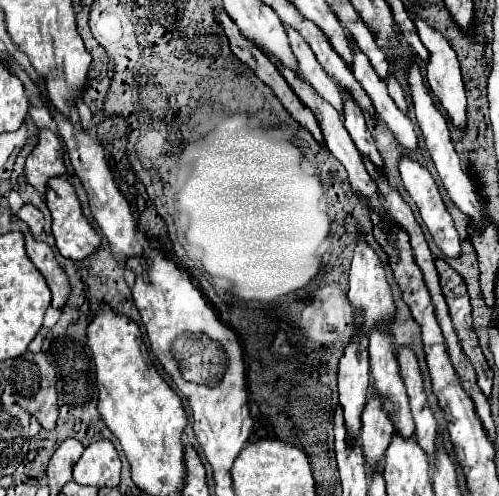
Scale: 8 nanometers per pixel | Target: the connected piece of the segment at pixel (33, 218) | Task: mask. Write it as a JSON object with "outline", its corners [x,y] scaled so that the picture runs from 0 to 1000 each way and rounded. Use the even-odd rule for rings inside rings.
{"outline":[[[56,409],[56,413],[48,413],[48,417],[36,425],[36,438],[56,450],[64,474],[76,482],[80,470],[84,470],[84,458],[88,458],[88,433],[80,429],[80,421],[72,421],[68,413]]]}

